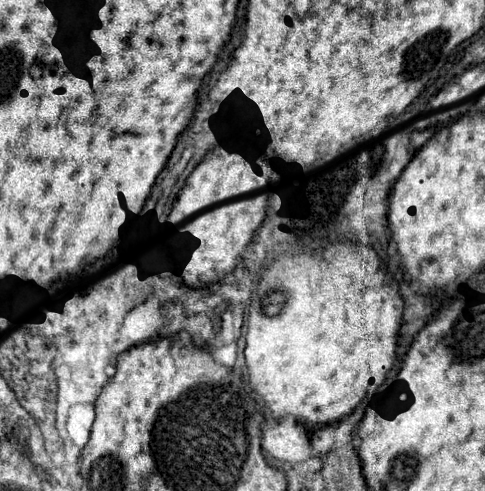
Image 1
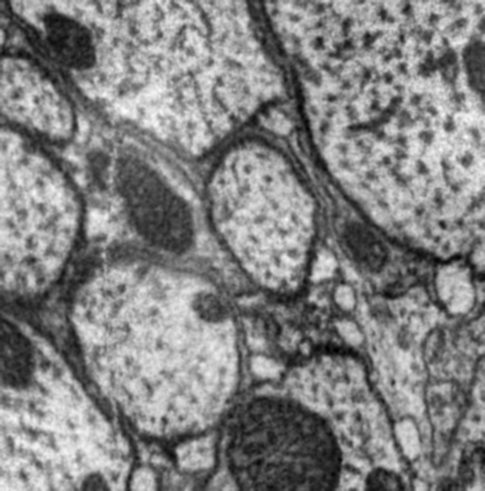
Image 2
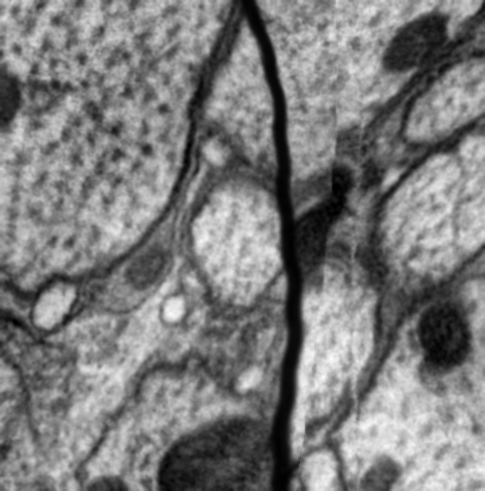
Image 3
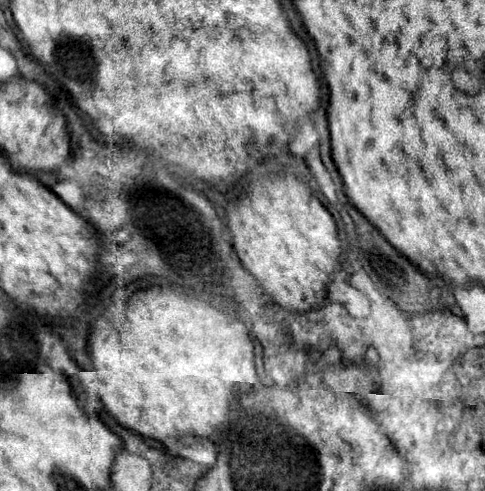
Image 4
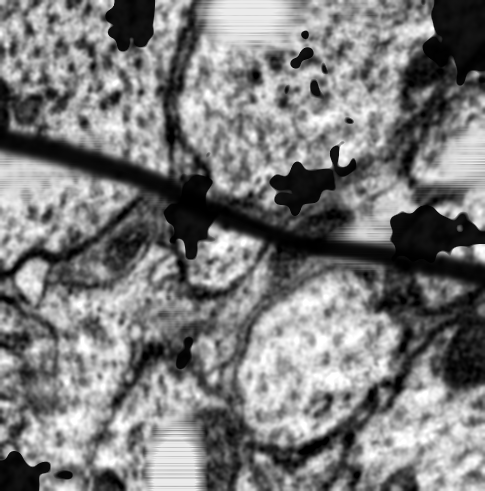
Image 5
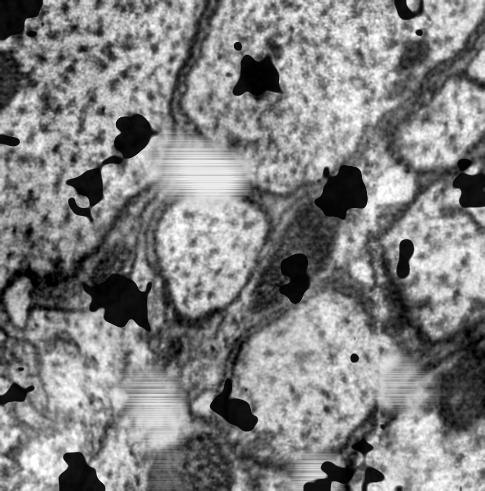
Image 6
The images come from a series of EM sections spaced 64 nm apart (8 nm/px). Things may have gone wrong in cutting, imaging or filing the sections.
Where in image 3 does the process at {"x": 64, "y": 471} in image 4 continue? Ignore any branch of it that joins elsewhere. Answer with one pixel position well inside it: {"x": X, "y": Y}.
{"x": 467, "y": 382}

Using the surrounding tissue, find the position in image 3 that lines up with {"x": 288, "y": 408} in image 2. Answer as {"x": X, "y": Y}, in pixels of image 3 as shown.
{"x": 223, "y": 423}

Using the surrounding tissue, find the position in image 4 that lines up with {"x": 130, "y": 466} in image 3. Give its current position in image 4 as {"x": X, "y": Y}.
{"x": 353, "y": 459}

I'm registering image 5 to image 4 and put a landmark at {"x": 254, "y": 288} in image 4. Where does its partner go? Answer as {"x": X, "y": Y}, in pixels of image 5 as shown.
{"x": 256, "y": 262}

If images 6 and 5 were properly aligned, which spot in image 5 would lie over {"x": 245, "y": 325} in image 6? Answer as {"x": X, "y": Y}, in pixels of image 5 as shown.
{"x": 254, "y": 308}

